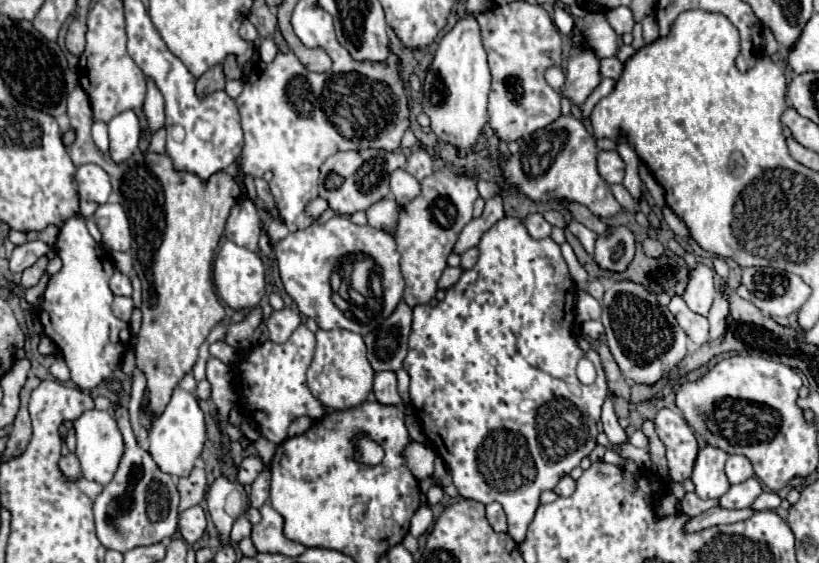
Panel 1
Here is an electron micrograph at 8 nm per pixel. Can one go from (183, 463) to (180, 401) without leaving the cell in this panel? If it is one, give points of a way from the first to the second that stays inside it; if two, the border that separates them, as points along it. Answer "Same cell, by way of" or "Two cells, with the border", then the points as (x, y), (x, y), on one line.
Same cell, by way of (186, 440)

